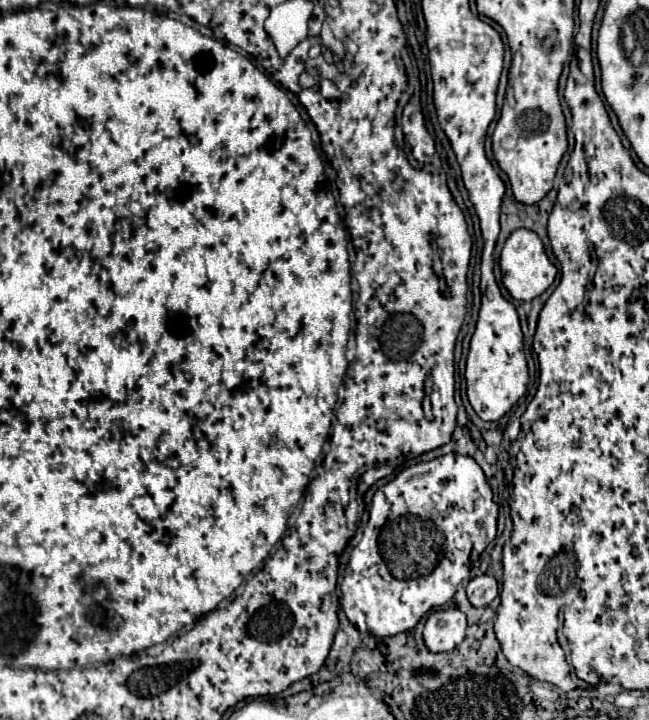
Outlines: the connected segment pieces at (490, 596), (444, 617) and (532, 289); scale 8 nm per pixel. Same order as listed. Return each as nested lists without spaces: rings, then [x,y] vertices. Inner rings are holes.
[[[480,575],[468,583],[466,593],[468,593],[468,599],[474,607],[486,607],[498,595],[498,583],[492,575]]]
[[[440,609],[426,621],[424,643],[432,653],[452,651],[464,641],[466,627],[466,615],[460,609]]]
[[[516,229],[510,233],[500,253],[500,267],[504,273],[502,277],[504,287],[514,299],[522,299],[522,301],[532,301],[534,297],[542,295],[556,279],[556,267],[546,257],[540,237],[530,229]]]

